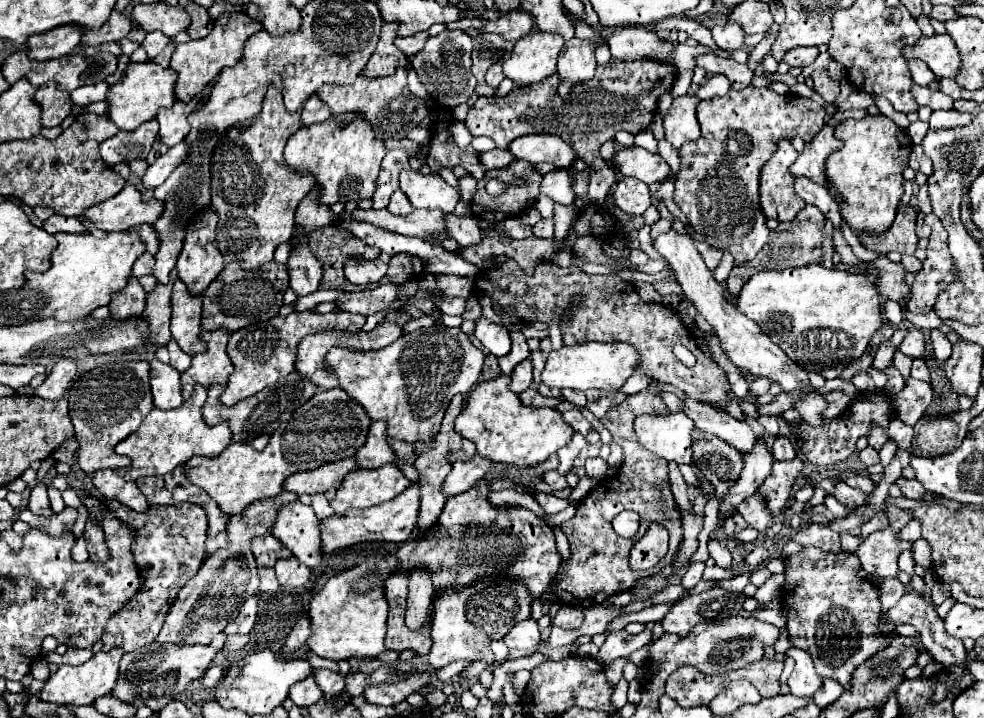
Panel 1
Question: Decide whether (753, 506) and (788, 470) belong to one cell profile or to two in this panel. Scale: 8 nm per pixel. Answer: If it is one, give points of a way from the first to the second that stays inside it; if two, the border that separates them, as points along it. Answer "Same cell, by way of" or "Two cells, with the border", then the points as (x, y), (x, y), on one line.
Two cells, with the border (757, 492), (766, 498), (771, 516), (775, 520)

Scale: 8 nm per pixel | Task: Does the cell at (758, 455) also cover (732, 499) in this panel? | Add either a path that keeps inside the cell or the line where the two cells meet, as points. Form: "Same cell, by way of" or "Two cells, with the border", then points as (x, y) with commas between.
Same cell, by way of (738, 498)

